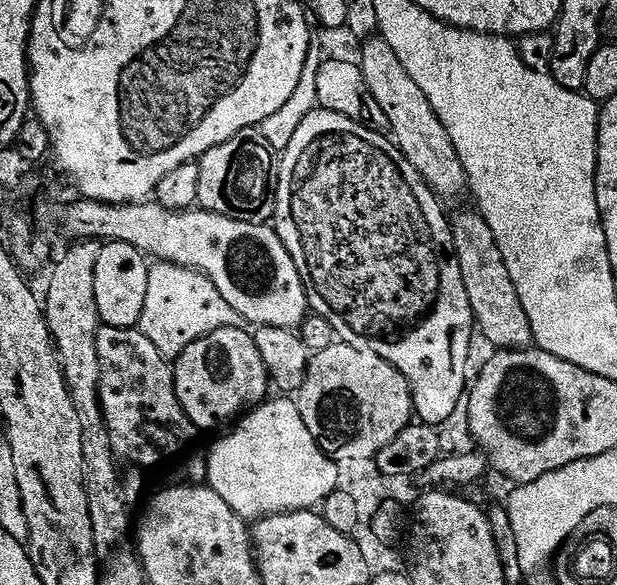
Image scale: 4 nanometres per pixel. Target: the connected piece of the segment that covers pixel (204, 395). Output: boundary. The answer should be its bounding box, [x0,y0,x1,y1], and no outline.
[175,326,270,430]

